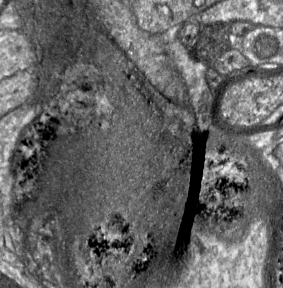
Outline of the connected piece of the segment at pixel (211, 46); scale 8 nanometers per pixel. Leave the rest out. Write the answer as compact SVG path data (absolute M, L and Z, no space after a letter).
M213 24L201 28L194 46L189 49L193 57L211 66L221 54L236 45L229 24Z

